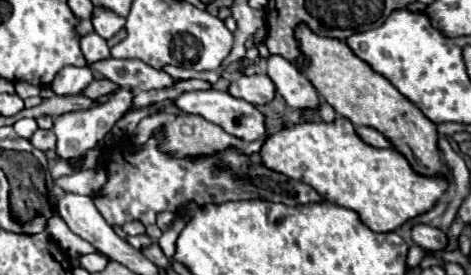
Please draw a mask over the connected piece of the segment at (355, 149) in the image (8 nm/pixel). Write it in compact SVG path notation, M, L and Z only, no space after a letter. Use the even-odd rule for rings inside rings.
M337 116L333 122L303 122L293 124L291 128L281 128L267 138L267 142L261 148L261 156L267 168L313 186L325 200L333 204L355 210L363 224L369 226L373 232L393 232L407 220L429 212L451 184L451 176L423 176L415 172L411 164L405 160L405 156L395 148L381 150L365 144L355 134L355 126L351 124L351 120L343 116Z

